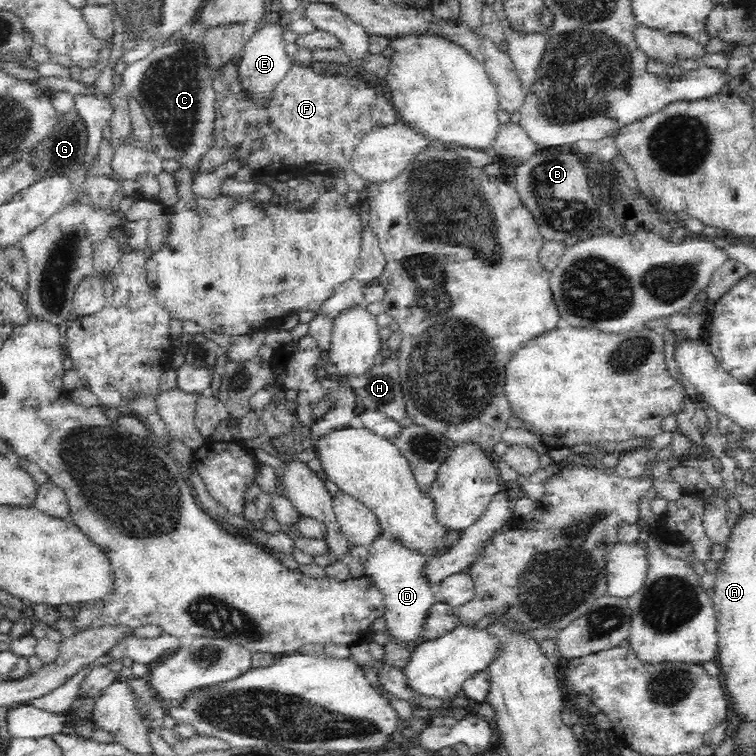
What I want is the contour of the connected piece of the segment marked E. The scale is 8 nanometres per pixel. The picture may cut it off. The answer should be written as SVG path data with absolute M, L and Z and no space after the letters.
M276 22L258 26L257 31L242 50L242 58L238 64L240 83L254 100L266 100L269 92L284 78L293 65L292 57L284 49L286 48L284 38L282 38L284 31L281 23L276 24Z

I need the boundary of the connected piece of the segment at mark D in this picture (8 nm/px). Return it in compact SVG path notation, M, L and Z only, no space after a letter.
M382 532L367 547L367 550L369 556L364 563L366 575L372 577L376 586L386 594L384 621L386 622L388 635L394 643L400 645L420 645L424 642L423 635L428 621L429 609L436 603L434 592L430 589L430 585L425 582L425 578L421 576L428 558L404 548L385 532Z

